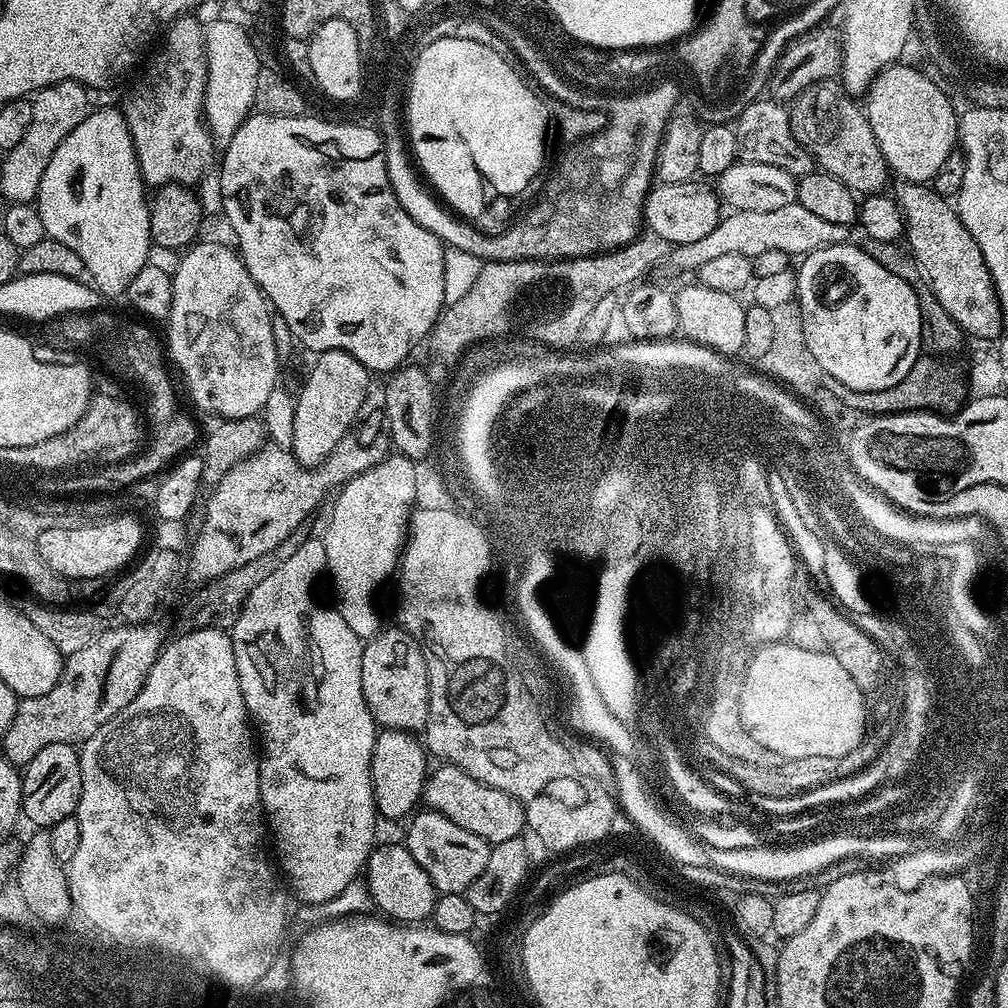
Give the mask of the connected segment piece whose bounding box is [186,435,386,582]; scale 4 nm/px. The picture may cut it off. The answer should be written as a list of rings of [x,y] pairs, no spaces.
[[[346,435],[321,467],[307,469],[287,447],[260,448],[253,456],[237,462],[209,491],[212,493],[204,508],[204,521],[192,544],[192,557],[188,564],[186,560],[186,568],[192,571],[194,579],[211,582],[246,562],[254,562],[254,558],[262,558],[262,554],[270,554],[270,550],[302,527],[303,520],[323,502],[324,495],[337,487],[336,479],[343,472],[345,481],[353,480],[385,455],[386,449],[380,442],[369,447],[365,441]]]

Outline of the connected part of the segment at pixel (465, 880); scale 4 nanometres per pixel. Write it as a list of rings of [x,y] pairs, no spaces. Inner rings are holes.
[[[417,811],[407,821],[409,824],[406,846],[410,854],[414,854],[414,862],[418,862],[418,866],[422,866],[422,870],[430,874],[430,882],[434,882],[437,893],[467,893],[474,878],[478,878],[478,874],[486,870],[486,862],[492,853],[488,841],[478,838],[478,834],[470,834],[470,830],[462,830],[458,822],[450,822],[450,818],[440,812],[423,811]]]

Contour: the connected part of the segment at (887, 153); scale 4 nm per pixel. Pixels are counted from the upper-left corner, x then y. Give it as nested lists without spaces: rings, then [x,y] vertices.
[[[905,62],[889,64],[881,70],[872,83],[868,85],[866,93],[866,111],[868,121],[874,130],[874,138],[886,158],[889,169],[900,175],[901,181],[910,184],[928,184],[935,181],[942,170],[942,162],[950,158],[950,154],[958,144],[958,112],[952,109],[948,96],[927,76],[916,68],[911,68]]]

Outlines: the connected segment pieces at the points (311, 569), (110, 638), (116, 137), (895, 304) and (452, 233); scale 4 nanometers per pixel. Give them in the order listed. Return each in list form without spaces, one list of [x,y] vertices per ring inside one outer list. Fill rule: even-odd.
[[[309,538],[309,539],[308,539],[308,540],[307,540],[307,541],[306,541],[306,542],[302,542],[302,546],[298,546],[298,550],[294,550],[294,554],[290,554],[290,558],[286,558],[286,562],[282,562],[282,566],[278,566],[278,570],[274,570],[274,574],[270,574],[270,578],[265,578],[265,580],[263,580],[263,582],[261,582],[261,583],[260,583],[260,585],[259,585],[259,586],[258,586],[258,587],[256,587],[256,589],[254,589],[254,590],[253,590],[253,591],[252,591],[252,593],[251,593],[251,594],[250,594],[250,595],[249,595],[249,596],[248,596],[248,597],[247,597],[247,598],[246,598],[246,602],[245,602],[245,603],[244,603],[244,605],[243,605],[243,606],[242,606],[242,610],[241,610],[241,612],[240,612],[240,613],[239,613],[239,614],[238,614],[238,618],[237,618],[237,621],[236,621],[236,622],[234,622],[234,624],[233,624],[233,626],[232,626],[232,628],[231,628],[231,629],[230,629],[230,635],[231,635],[231,637],[232,637],[232,649],[233,649],[233,650],[234,650],[234,658],[235,658],[235,659],[236,659],[236,669],[237,669],[237,670],[238,670],[238,676],[239,676],[239,678],[240,678],[240,685],[241,685],[241,686],[242,686],[242,694],[243,694],[243,695],[244,695],[244,701],[245,701],[245,702],[246,702],[246,706],[247,706],[247,707],[248,707],[248,715],[249,715],[249,717],[251,717],[251,719],[252,719],[252,720],[253,720],[253,721],[254,721],[254,724],[255,724],[255,727],[256,727],[256,728],[257,728],[257,729],[258,729],[258,736],[259,736],[259,739],[260,739],[260,736],[261,736],[261,738],[262,738],[262,739],[264,739],[264,748],[263,748],[263,744],[262,744],[262,755],[261,755],[261,756],[260,756],[260,757],[259,757],[259,762],[260,762],[260,803],[261,803],[261,805],[262,805],[262,808],[263,808],[263,811],[264,811],[264,812],[265,812],[265,813],[266,813],[266,820],[267,820],[267,823],[268,823],[268,824],[269,824],[269,825],[270,825],[270,832],[271,832],[271,835],[272,835],[272,832],[273,832],[273,834],[274,834],[274,835],[276,835],[276,852],[277,852],[277,854],[278,854],[278,855],[280,855],[280,864],[281,864],[281,865],[280,865],[280,864],[279,864],[279,867],[280,867],[280,868],[281,868],[281,869],[282,869],[282,872],[283,872],[283,868],[282,868],[282,867],[284,867],[284,872],[285,872],[285,874],[286,874],[286,875],[288,875],[288,884],[289,884],[289,885],[288,885],[288,884],[287,884],[287,887],[288,887],[288,888],[289,888],[289,889],[290,889],[290,892],[291,892],[291,895],[292,895],[292,896],[293,896],[293,897],[295,897],[295,899],[296,899],[296,896],[297,896],[297,898],[298,898],[298,899],[300,899],[300,900],[301,900],[301,901],[300,901],[300,902],[299,902],[299,903],[300,903],[300,904],[301,904],[301,905],[304,905],[304,906],[311,906],[311,905],[313,905],[313,904],[321,904],[321,903],[322,903],[322,902],[330,902],[330,898],[338,898],[338,894],[342,894],[342,890],[346,890],[346,886],[350,886],[350,882],[354,882],[354,881],[355,881],[355,880],[357,880],[357,879],[358,879],[358,877],[359,877],[359,876],[360,876],[360,875],[361,875],[361,873],[363,873],[363,872],[364,872],[364,871],[365,871],[365,868],[366,868],[366,865],[367,865],[367,863],[368,863],[368,858],[369,858],[369,856],[371,856],[371,855],[372,855],[372,849],[373,849],[373,848],[375,848],[375,847],[377,847],[377,844],[378,844],[378,839],[377,839],[377,840],[376,840],[376,820],[377,820],[377,821],[378,821],[378,813],[377,813],[377,810],[376,810],[376,795],[374,795],[374,794],[373,794],[373,792],[372,792],[372,755],[373,755],[373,754],[374,754],[374,742],[375,742],[375,741],[376,741],[376,734],[377,734],[377,731],[378,731],[378,725],[377,725],[377,722],[376,722],[376,720],[375,720],[375,719],[374,719],[374,718],[373,718],[373,717],[372,717],[372,712],[371,712],[371,710],[370,710],[370,709],[368,709],[368,703],[367,703],[367,702],[366,702],[366,698],[365,698],[365,697],[364,697],[364,695],[363,695],[363,694],[362,694],[362,654],[363,654],[363,653],[364,653],[364,644],[363,644],[363,643],[362,643],[362,641],[361,641],[361,640],[360,640],[360,639],[358,639],[358,637],[357,637],[357,636],[356,636],[356,635],[355,635],[355,634],[354,634],[354,630],[350,630],[350,626],[346,626],[346,618],[342,618],[342,614],[341,614],[341,613],[340,613],[340,610],[339,610],[339,607],[336,607],[336,606],[333,606],[333,605],[332,605],[332,608],[331,608],[331,606],[330,606],[330,605],[328,605],[328,604],[327,604],[327,602],[326,602],[326,601],[324,601],[324,600],[323,600],[323,598],[322,598],[322,597],[320,597],[320,596],[319,596],[319,594],[318,594],[318,593],[316,593],[316,591],[318,591],[318,590],[319,590],[319,588],[320,588],[320,579],[322,579],[322,578],[323,578],[323,579],[325,579],[325,576],[326,576],[326,573],[327,573],[327,571],[328,571],[328,559],[327,559],[327,558],[326,558],[326,550],[325,550],[325,549],[324,549],[324,542],[323,542],[323,539],[320,539],[320,538]]]
[[[156,622],[119,627],[105,627],[90,646],[70,654],[54,690],[41,696],[23,697],[17,703],[12,724],[2,737],[2,754],[11,764],[27,766],[38,750],[46,750],[51,744],[83,745],[114,714],[134,702],[166,639]]]
[[[119,107],[89,111],[86,119],[54,150],[50,166],[42,174],[38,194],[34,201],[38,214],[42,214],[42,226],[47,239],[70,246],[78,258],[82,258],[84,271],[90,277],[96,291],[105,297],[127,293],[134,274],[149,263],[148,251],[153,251],[150,234],[149,197],[144,197],[146,185],[140,172],[140,163],[130,138],[130,130]]]
[[[852,242],[835,244],[834,246],[826,246],[820,248],[816,252],[810,252],[807,256],[799,261],[800,268],[796,272],[796,299],[800,301],[800,313],[802,314],[802,322],[804,323],[804,337],[806,338],[806,346],[810,350],[810,354],[814,354],[814,358],[818,362],[818,366],[823,370],[825,377],[837,380],[844,388],[853,388],[857,394],[863,394],[868,390],[884,390],[884,384],[893,384],[900,381],[900,376],[905,376],[908,367],[914,364],[916,355],[919,352],[919,330],[920,330],[920,312],[918,297],[915,296],[914,290],[906,281],[894,273],[891,273],[886,266],[882,265],[866,252],[863,247],[855,248]]]
[[[392,132],[392,136],[388,136],[388,141],[390,145],[388,148],[390,154],[388,177],[400,204],[408,211],[410,218],[414,218],[414,222],[418,222],[423,228],[430,230],[430,234],[434,234],[447,247],[466,250],[467,253],[480,257],[484,262],[514,262],[518,260],[516,250],[510,250],[510,234],[512,234],[512,231],[509,228],[505,227],[503,230],[494,233],[493,236],[483,236],[478,229],[471,228],[468,225],[471,223],[457,218],[423,183],[421,183],[422,185],[419,184],[421,181],[416,174],[410,173],[408,167],[405,167],[404,157],[400,156],[400,142],[396,139],[396,132]]]

